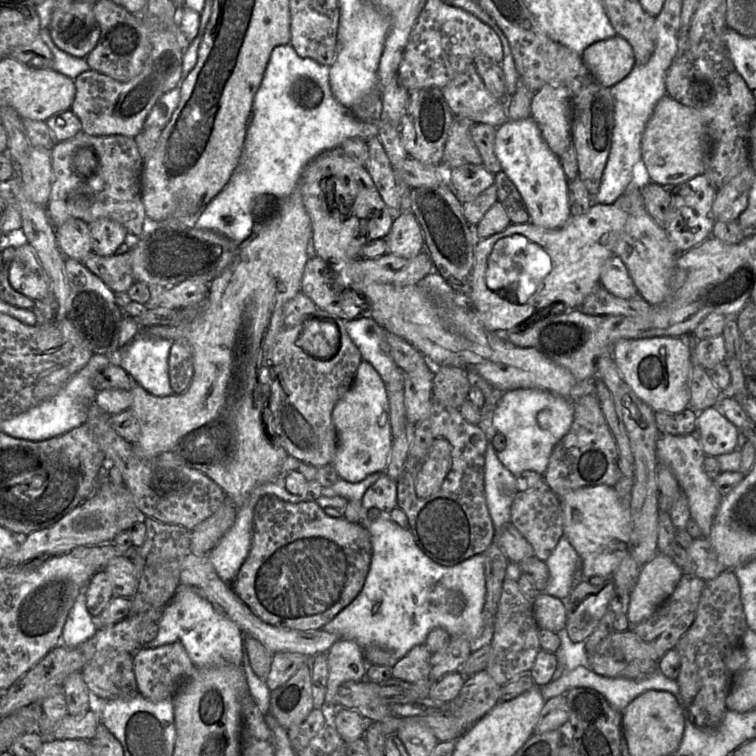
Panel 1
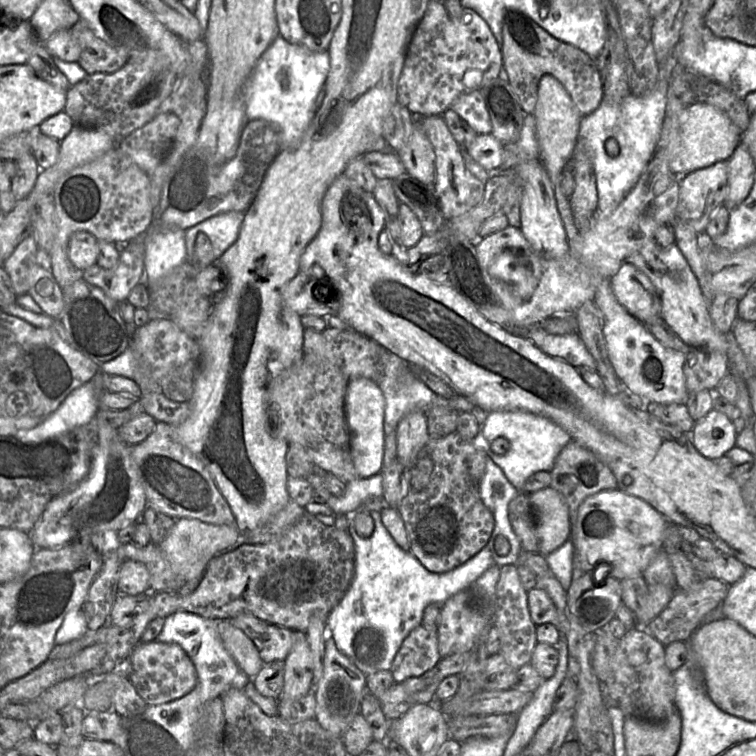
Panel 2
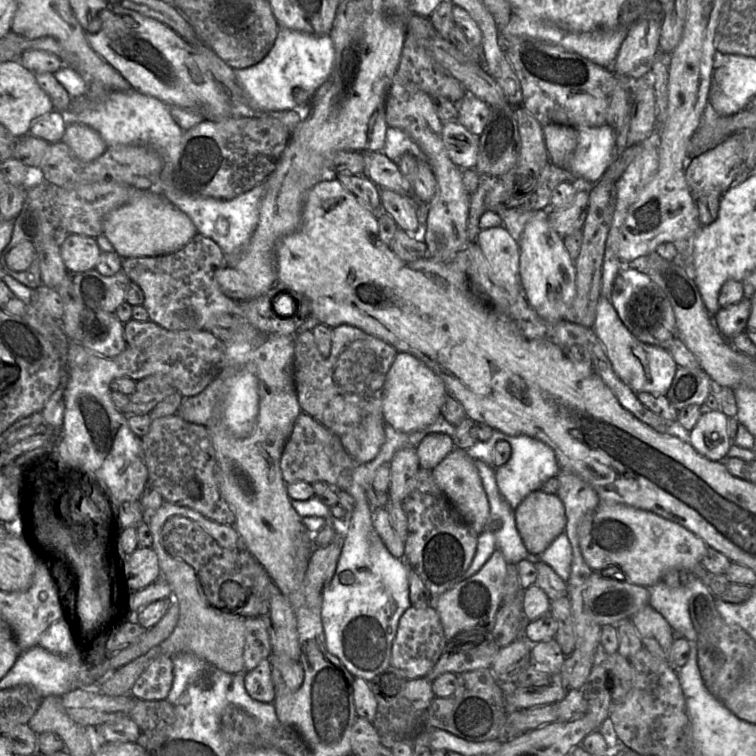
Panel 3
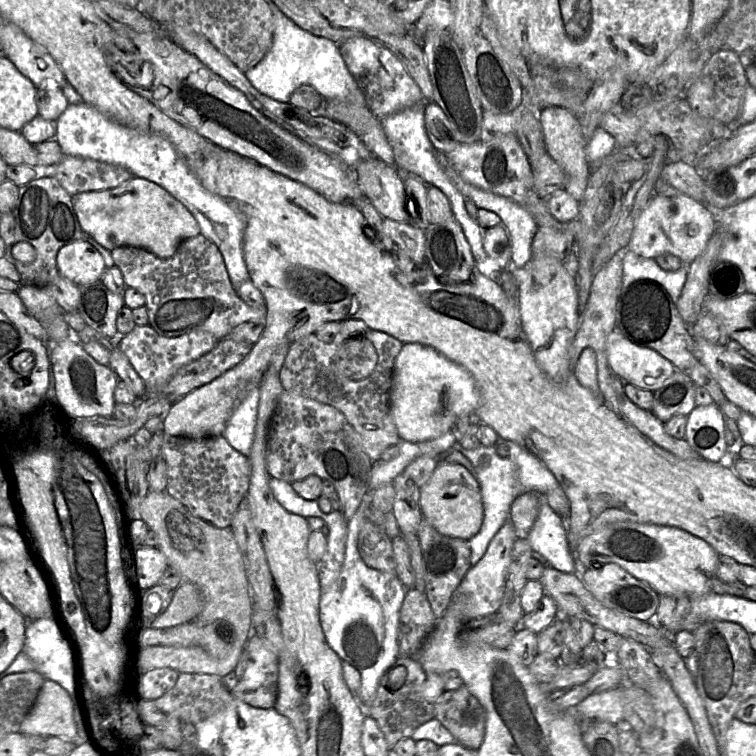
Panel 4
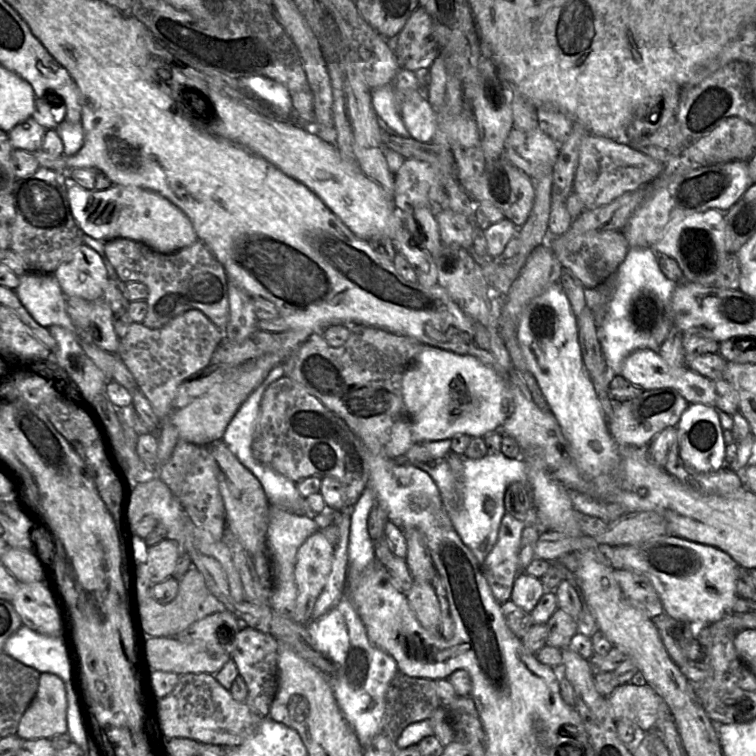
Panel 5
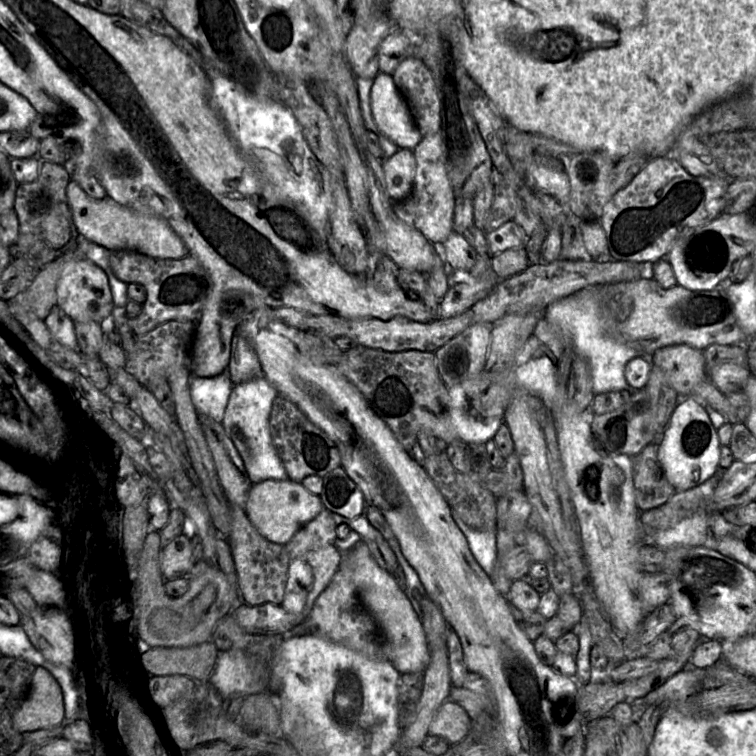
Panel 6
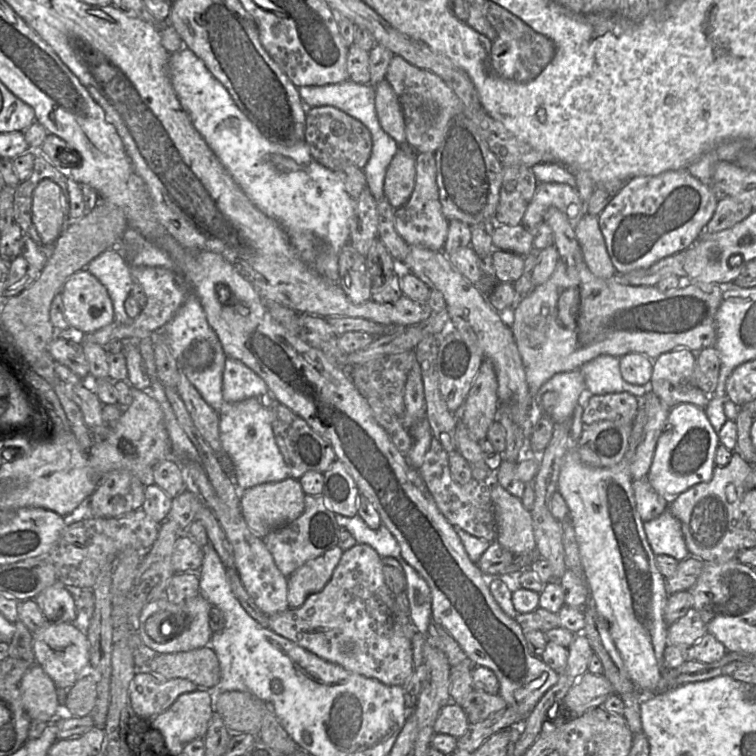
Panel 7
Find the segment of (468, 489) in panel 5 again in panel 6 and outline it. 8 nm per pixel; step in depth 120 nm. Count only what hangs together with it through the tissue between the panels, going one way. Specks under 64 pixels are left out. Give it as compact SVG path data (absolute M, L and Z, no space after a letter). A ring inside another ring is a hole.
M453 512L452 518L466 538L476 561L491 576L497 559L496 530L480 531L472 529Z

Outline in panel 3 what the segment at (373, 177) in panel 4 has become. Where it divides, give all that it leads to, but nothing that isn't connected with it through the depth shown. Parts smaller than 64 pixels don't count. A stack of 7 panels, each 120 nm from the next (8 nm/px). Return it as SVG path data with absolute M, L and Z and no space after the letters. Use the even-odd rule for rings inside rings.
M380 189L382 210L390 215L398 227L407 233L419 227L419 216L407 198L395 191Z

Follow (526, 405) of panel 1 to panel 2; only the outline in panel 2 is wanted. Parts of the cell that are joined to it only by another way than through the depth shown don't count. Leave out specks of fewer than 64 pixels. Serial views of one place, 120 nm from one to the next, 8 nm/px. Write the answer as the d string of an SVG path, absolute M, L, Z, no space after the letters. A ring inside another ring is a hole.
M516 410L490 412L482 432L480 431L471 441L484 450L502 469L506 478L518 492L522 492L525 481L532 474L538 471L550 473L557 456L570 440L570 435L552 420L530 412ZM500 436L505 437L510 443L504 455L497 455L490 450L491 442Z

